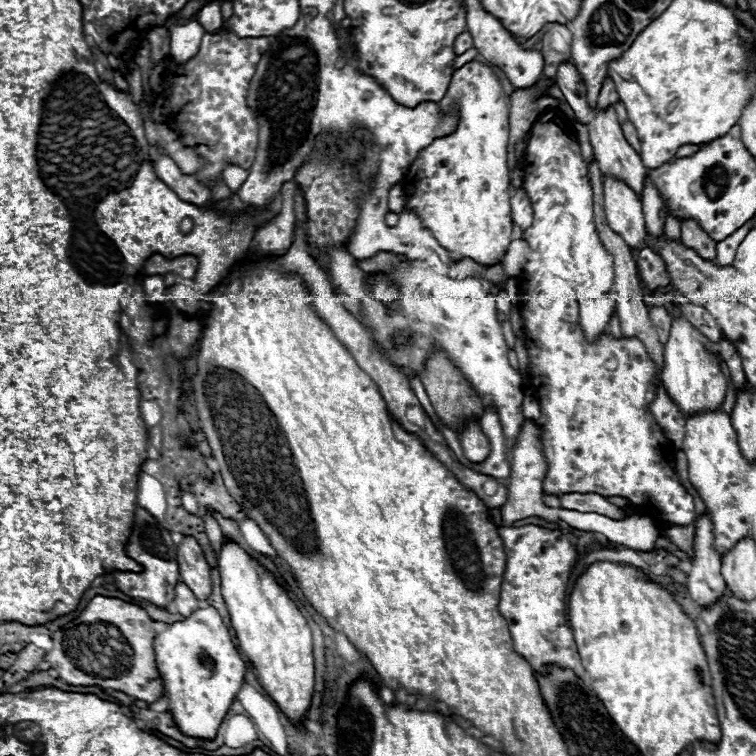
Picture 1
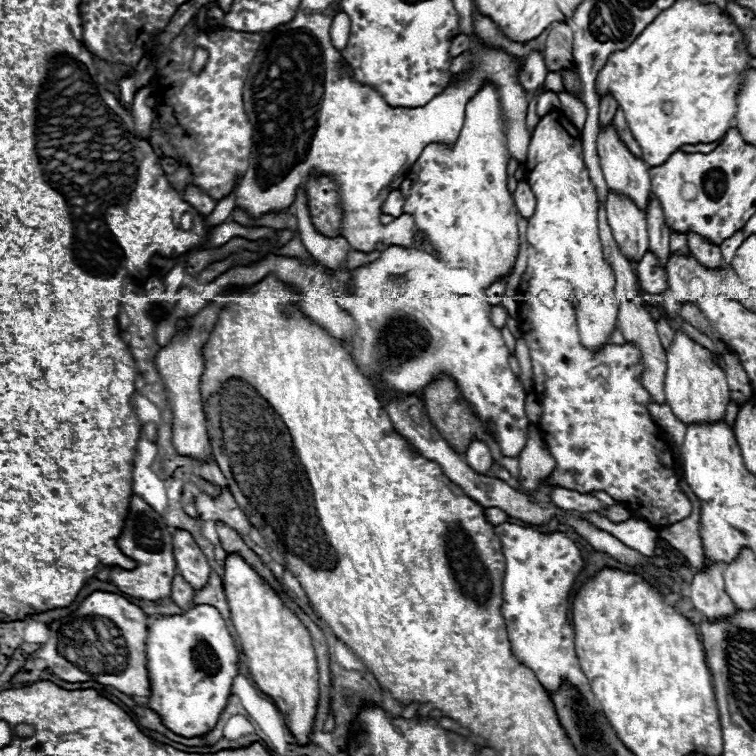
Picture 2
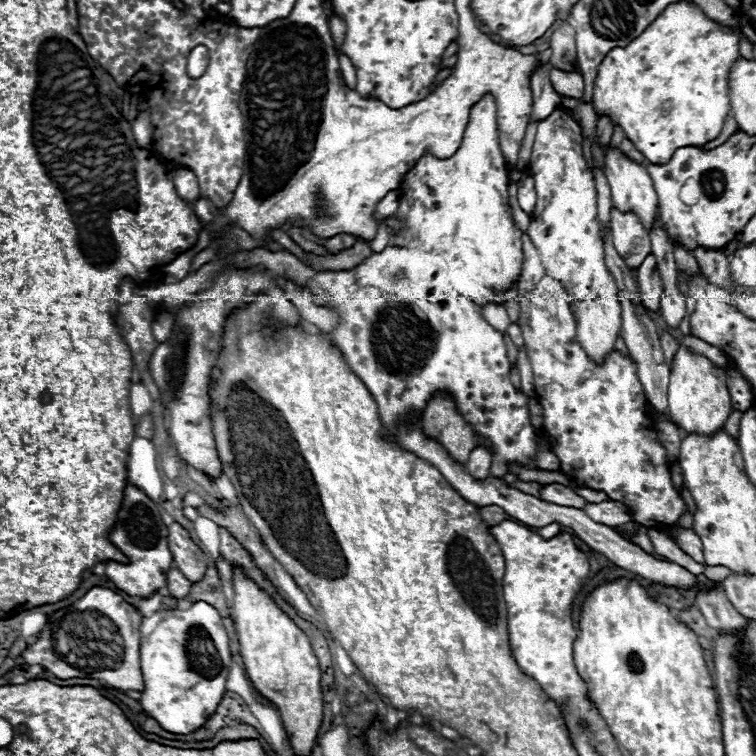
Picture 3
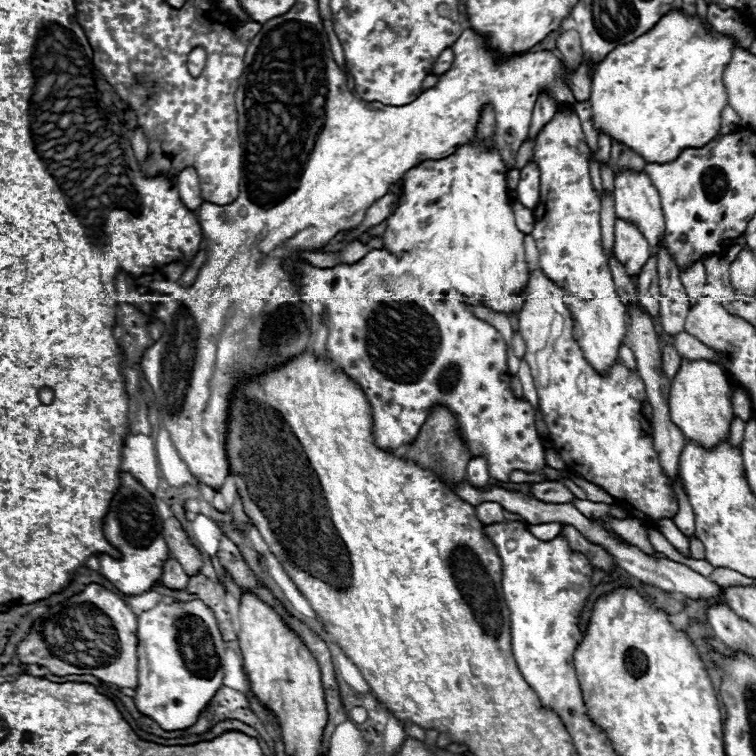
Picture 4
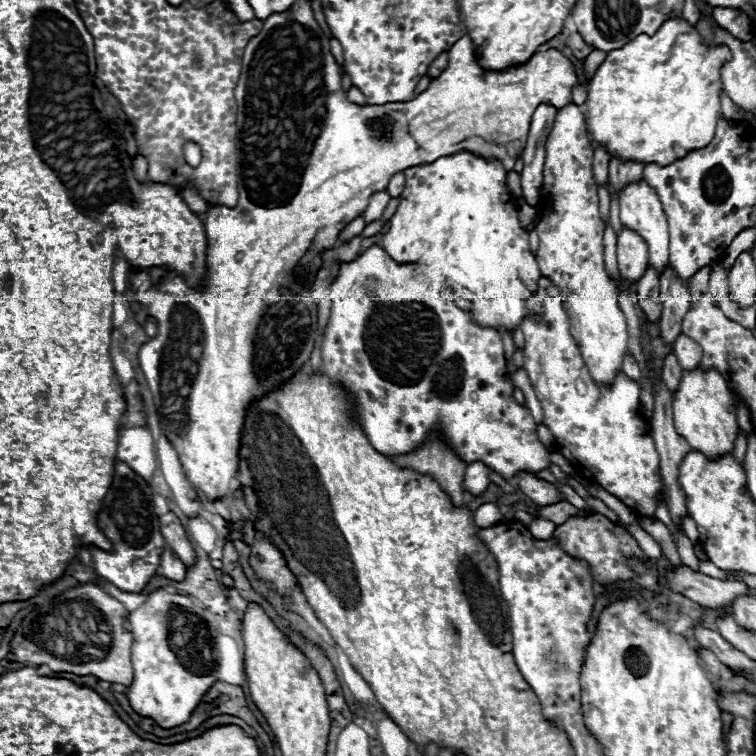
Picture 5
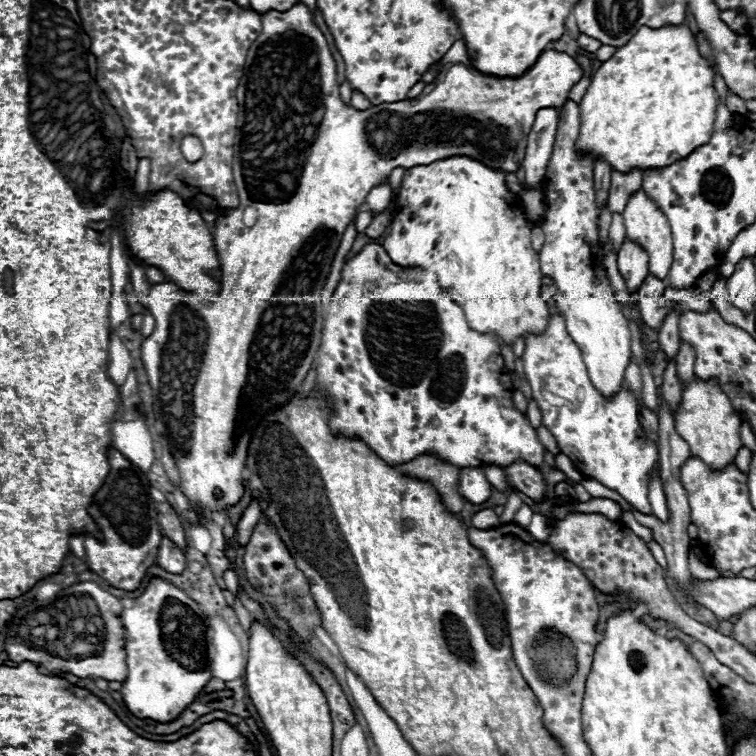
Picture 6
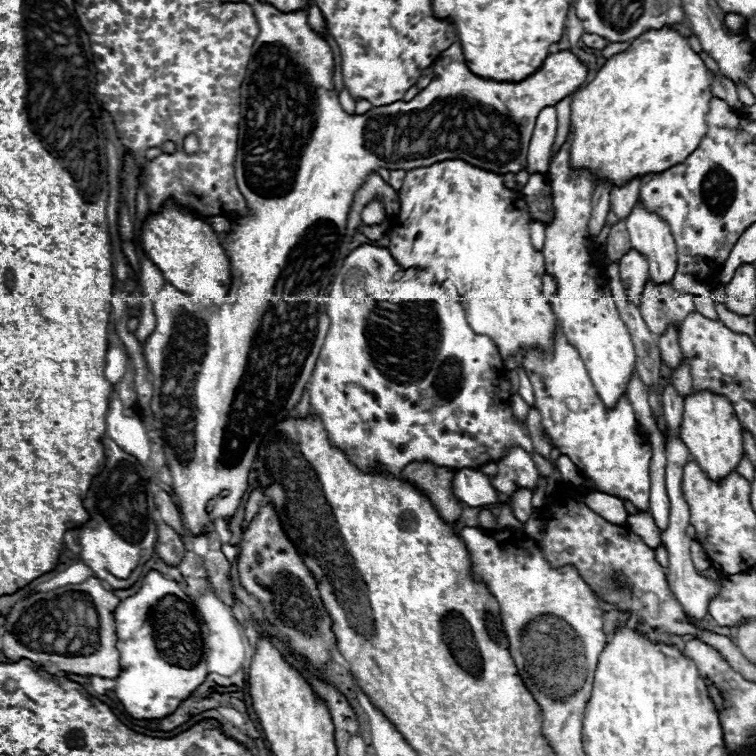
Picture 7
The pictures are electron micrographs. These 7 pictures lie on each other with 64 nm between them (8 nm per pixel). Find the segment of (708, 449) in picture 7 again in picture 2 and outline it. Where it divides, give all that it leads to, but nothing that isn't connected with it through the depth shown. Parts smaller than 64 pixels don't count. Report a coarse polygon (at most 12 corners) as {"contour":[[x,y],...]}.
{"contour":[[682,330],[666,352],[666,402],[686,426],[720,422],[726,374]]}

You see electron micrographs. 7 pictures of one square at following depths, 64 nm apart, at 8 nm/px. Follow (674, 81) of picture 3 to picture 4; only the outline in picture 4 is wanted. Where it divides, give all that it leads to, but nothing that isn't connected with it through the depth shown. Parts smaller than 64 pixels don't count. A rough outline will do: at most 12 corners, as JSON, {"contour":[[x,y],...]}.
{"contour":[[666,14],[596,66],[594,128],[646,162],[720,132],[732,38]]}

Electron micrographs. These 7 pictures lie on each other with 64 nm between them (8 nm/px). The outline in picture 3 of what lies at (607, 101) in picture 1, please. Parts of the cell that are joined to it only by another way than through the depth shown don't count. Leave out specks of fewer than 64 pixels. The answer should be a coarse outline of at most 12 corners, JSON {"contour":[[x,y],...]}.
{"contour":[[604,116],[598,120],[600,148],[606,150],[612,138],[612,124]]}

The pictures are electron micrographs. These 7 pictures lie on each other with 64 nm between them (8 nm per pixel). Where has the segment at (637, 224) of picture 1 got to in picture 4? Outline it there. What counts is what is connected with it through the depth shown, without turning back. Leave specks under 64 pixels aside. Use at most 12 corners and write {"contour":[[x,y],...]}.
{"contour":[[616,218],[614,256],[638,276],[650,246],[636,226]]}

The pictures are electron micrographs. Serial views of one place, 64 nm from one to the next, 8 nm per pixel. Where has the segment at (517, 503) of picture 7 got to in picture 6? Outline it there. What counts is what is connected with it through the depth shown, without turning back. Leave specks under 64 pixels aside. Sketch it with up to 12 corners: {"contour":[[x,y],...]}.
{"contour":[[522,504],[516,514],[514,522],[522,528],[530,524],[532,510],[528,504]]}

